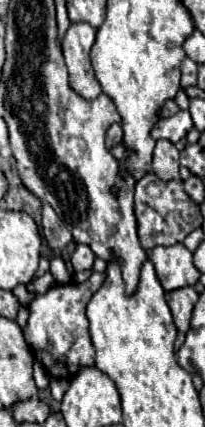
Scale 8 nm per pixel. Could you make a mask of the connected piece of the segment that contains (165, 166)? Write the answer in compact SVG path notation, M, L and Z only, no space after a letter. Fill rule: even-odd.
M157 140L155 152L153 152L153 174L157 174L161 180L181 180L179 178L179 150L169 140Z

